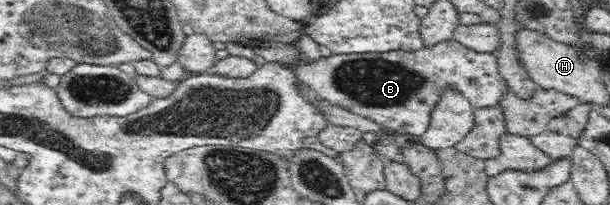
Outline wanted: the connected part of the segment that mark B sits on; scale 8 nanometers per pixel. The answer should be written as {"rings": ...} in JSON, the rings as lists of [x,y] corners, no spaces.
{"rings":[[[443,39],[433,45],[424,45],[421,50],[394,50],[363,54],[342,54],[322,56],[315,63],[303,65],[297,63],[296,76],[313,91],[317,91],[323,100],[337,104],[357,115],[380,123],[387,132],[406,134],[416,138],[423,135],[430,124],[430,115],[435,109],[441,94],[455,90],[473,107],[497,106],[508,92],[508,82],[498,70],[495,55],[488,52],[471,50],[455,39]]]}

